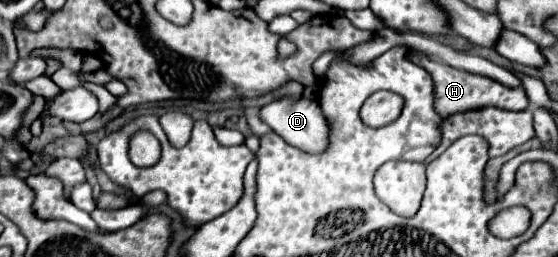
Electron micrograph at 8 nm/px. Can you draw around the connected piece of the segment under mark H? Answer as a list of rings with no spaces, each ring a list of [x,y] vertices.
[[[420,51],[412,53],[410,61],[416,65],[422,65],[430,73],[430,77],[434,81],[434,109],[440,117],[474,111],[474,109],[482,109],[482,107],[497,107],[508,109],[508,111],[524,111],[528,107],[528,97],[522,87],[512,89],[512,87],[506,87],[490,77],[468,73],[462,69],[454,69],[450,65],[444,65],[444,63],[430,59],[426,53],[420,53]]]

